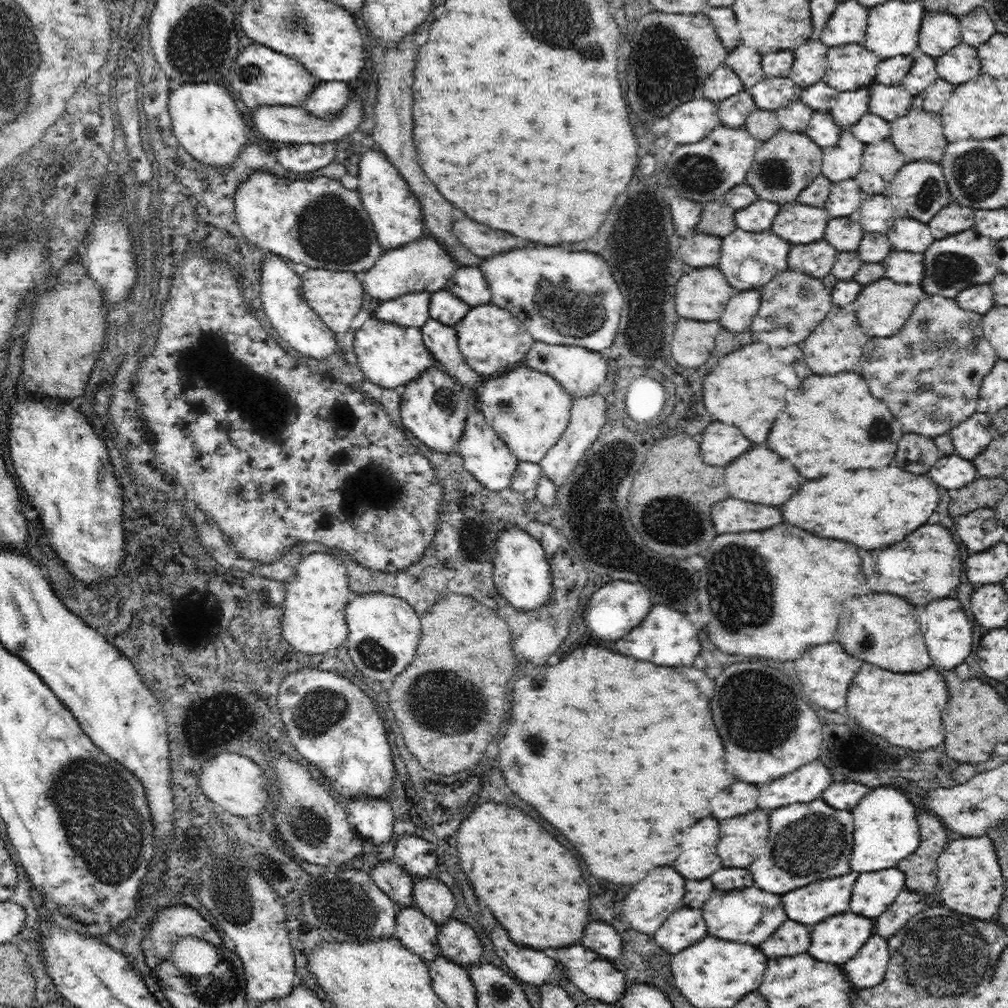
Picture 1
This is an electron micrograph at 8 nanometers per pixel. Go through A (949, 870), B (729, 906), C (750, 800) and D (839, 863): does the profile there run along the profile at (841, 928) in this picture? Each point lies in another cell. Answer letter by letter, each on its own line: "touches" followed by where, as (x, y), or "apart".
A: apart
B: apart
C: apart
D: apart

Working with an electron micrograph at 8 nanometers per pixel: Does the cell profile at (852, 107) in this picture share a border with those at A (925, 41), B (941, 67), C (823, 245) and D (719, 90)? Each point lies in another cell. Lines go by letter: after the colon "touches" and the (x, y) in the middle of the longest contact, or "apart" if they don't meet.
A: apart
B: apart
C: apart
D: apart

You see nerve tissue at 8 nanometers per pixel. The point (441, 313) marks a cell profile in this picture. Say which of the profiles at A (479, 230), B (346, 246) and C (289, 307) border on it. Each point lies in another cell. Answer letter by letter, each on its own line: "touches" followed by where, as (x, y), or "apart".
A: apart
B: apart
C: apart

